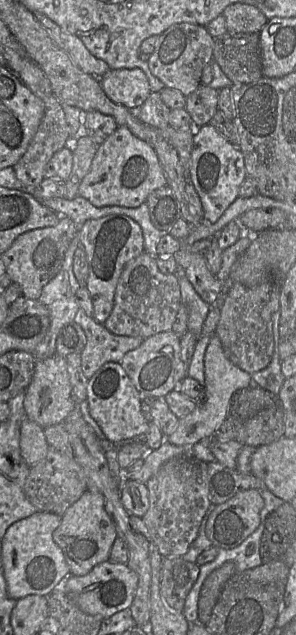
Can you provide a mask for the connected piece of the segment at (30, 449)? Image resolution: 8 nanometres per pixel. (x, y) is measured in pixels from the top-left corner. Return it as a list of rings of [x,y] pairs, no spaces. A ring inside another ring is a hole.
[[[25,418],[20,428],[21,455],[29,467],[43,460],[49,450],[44,428]]]

